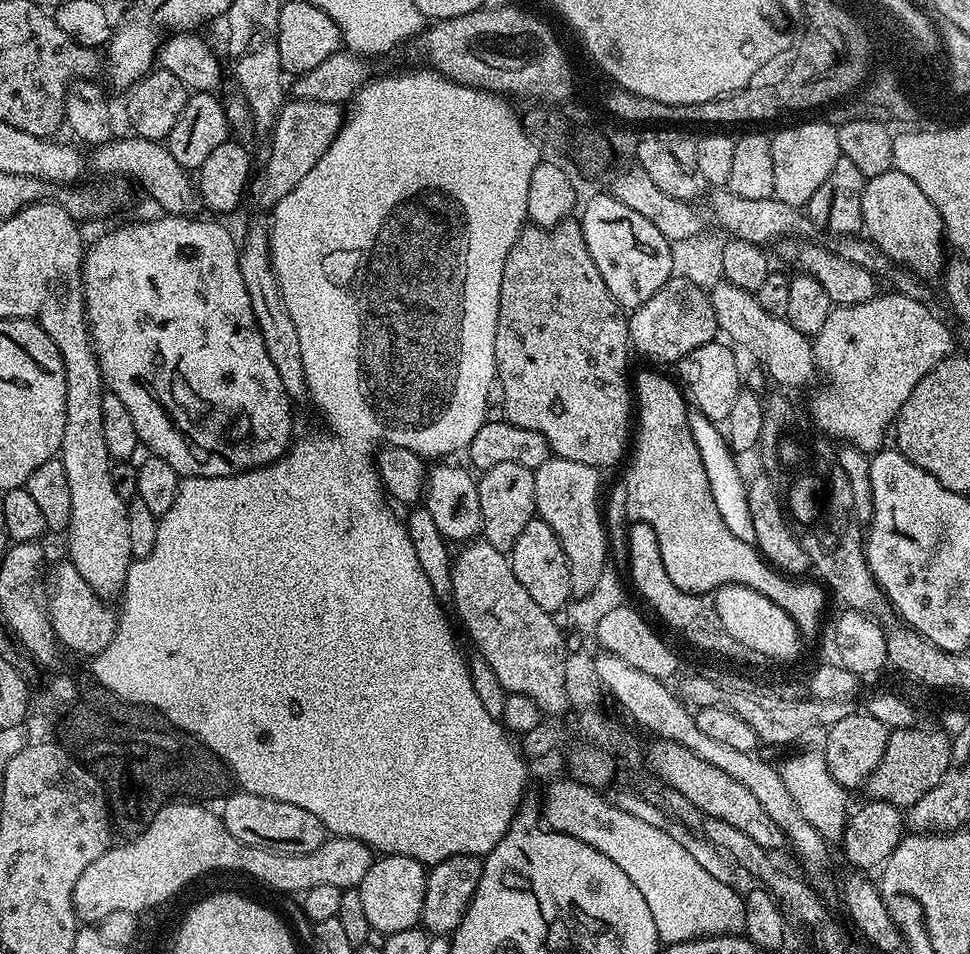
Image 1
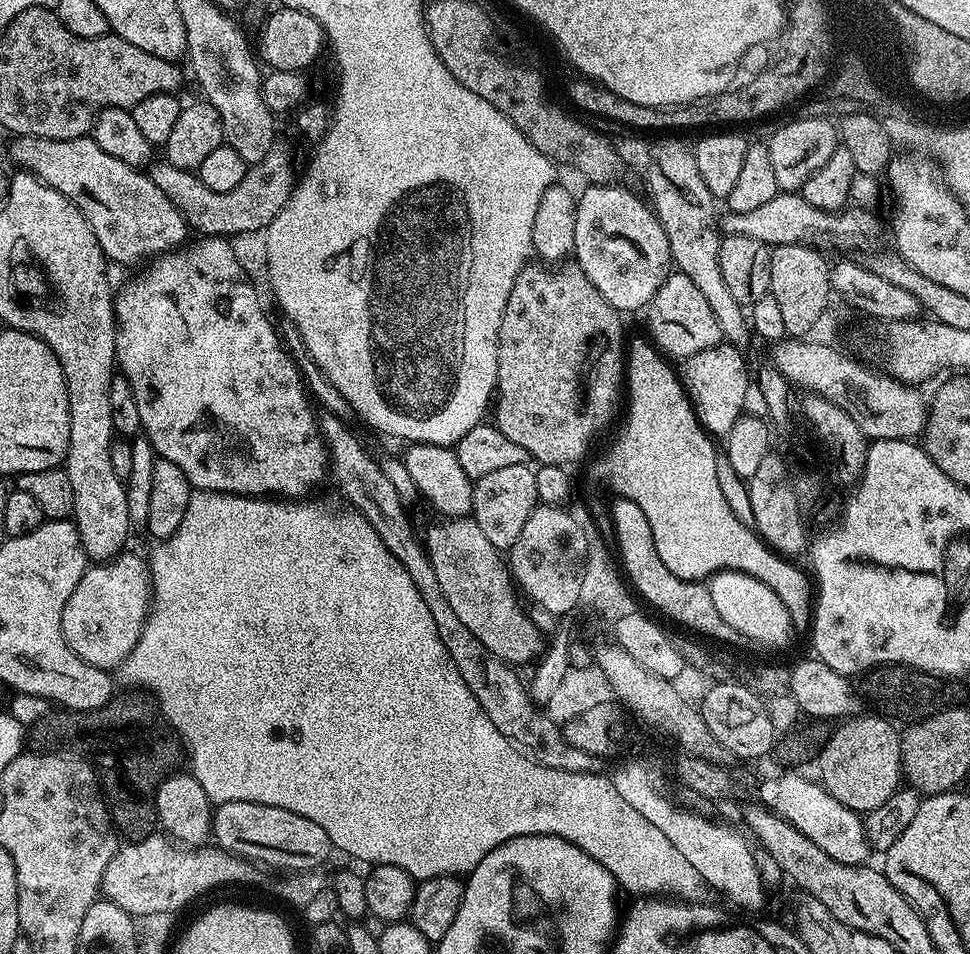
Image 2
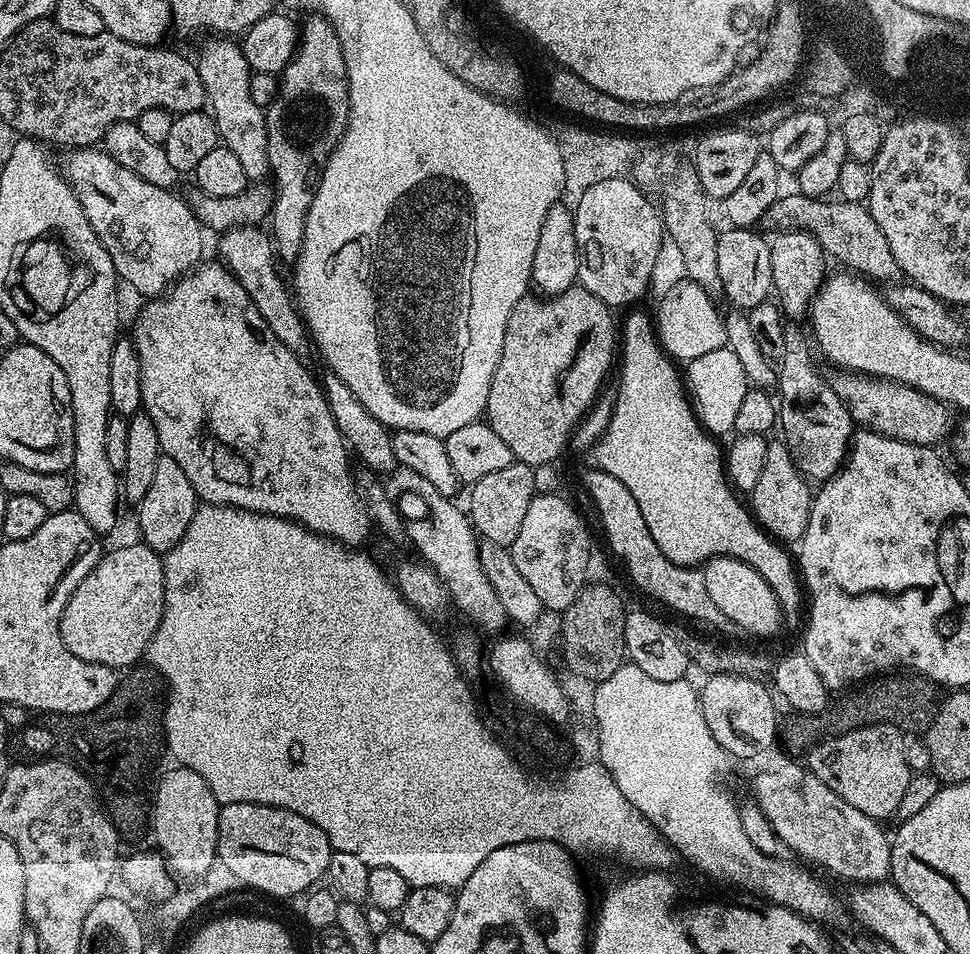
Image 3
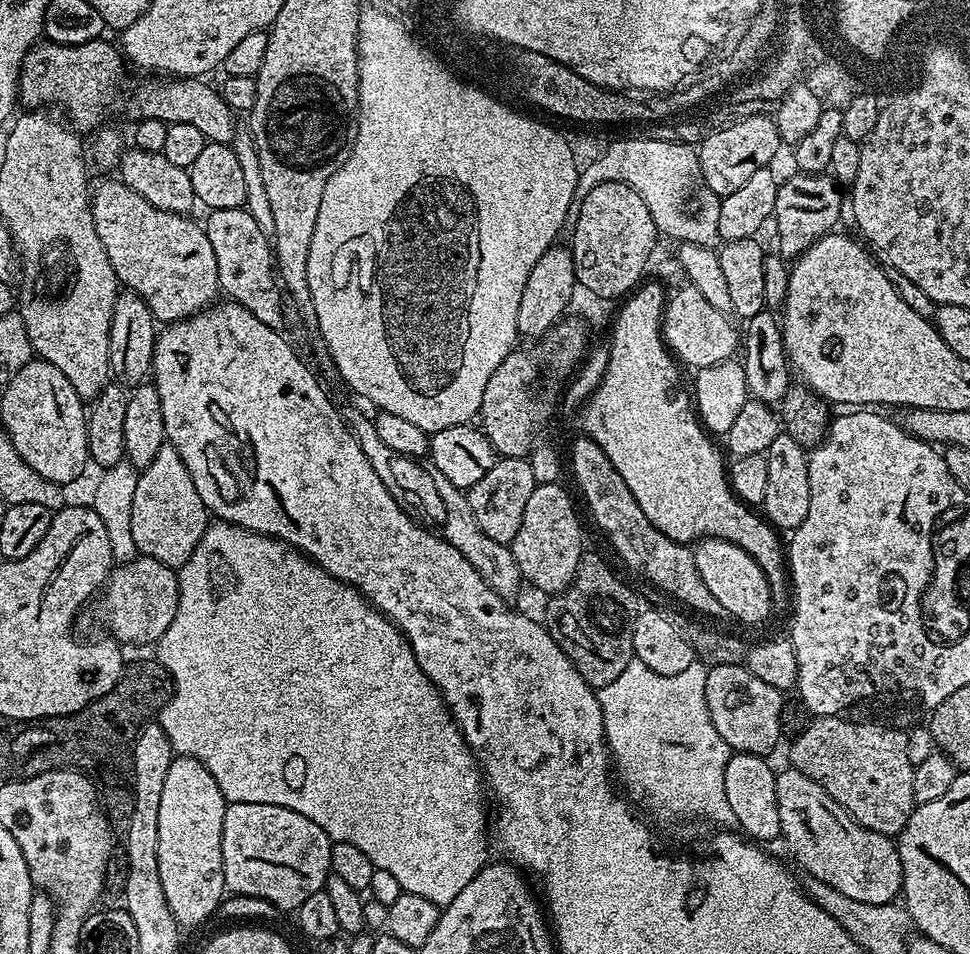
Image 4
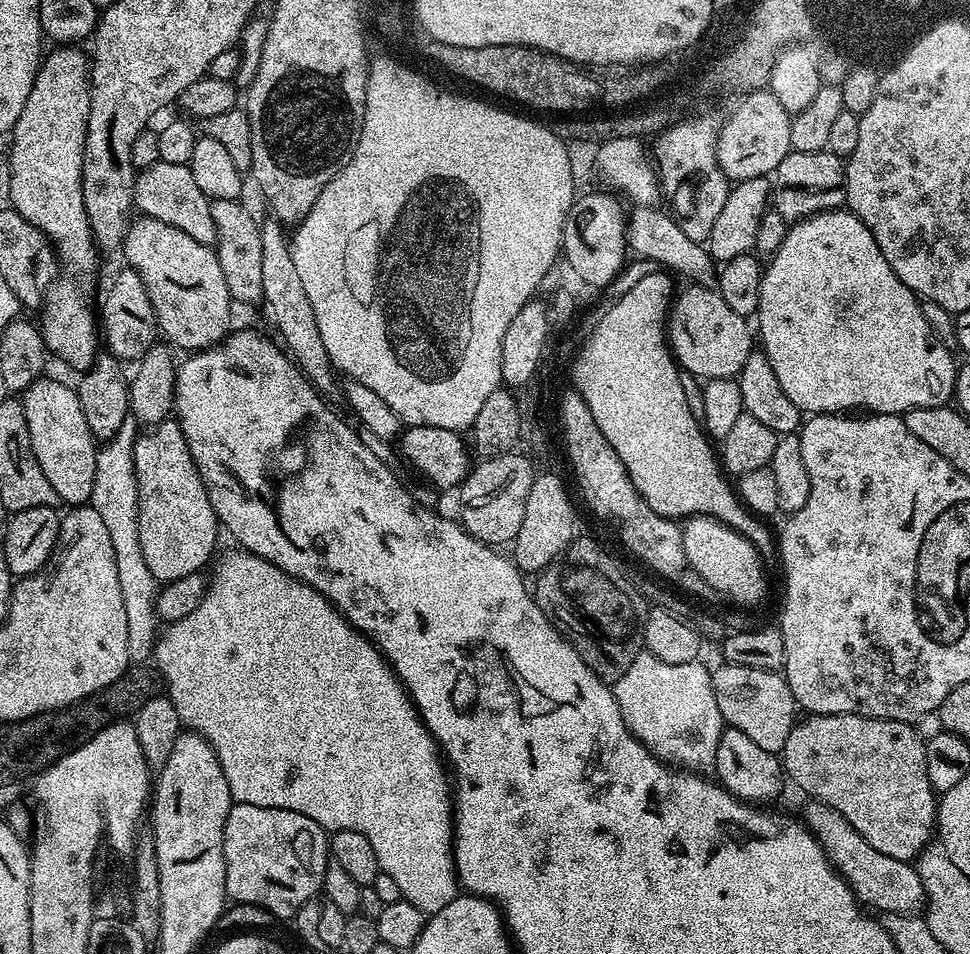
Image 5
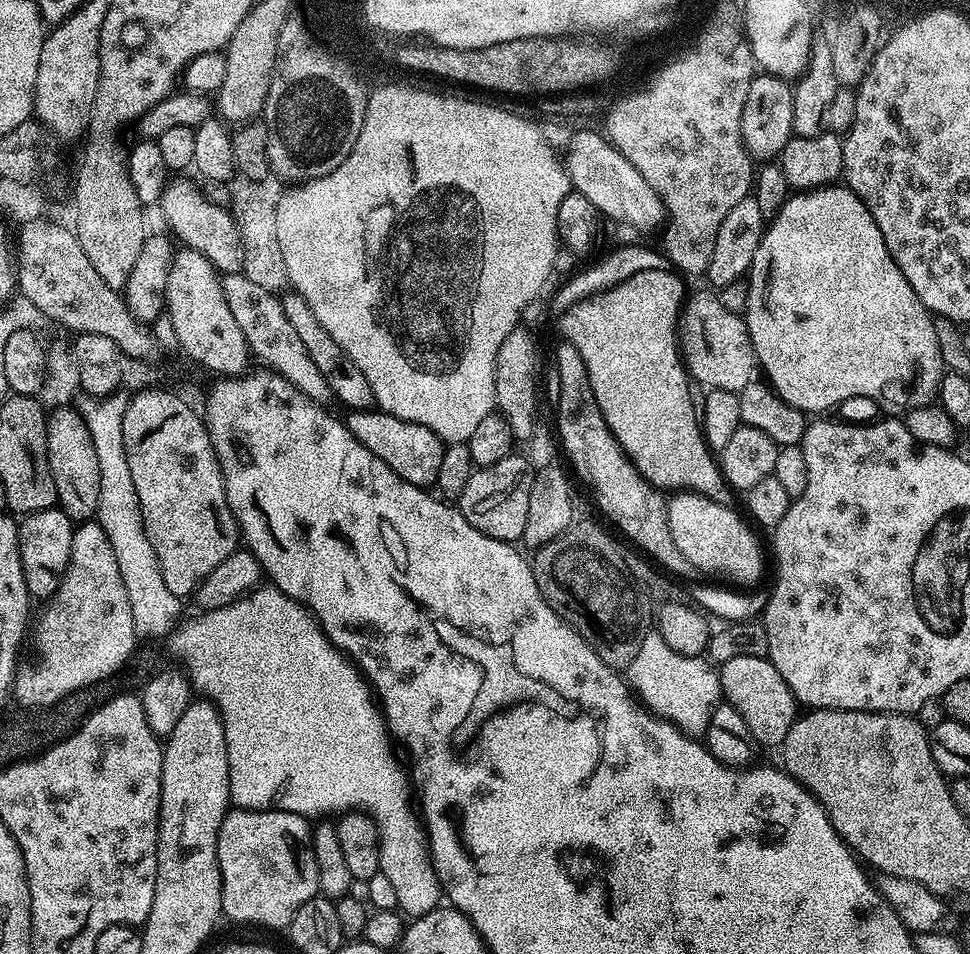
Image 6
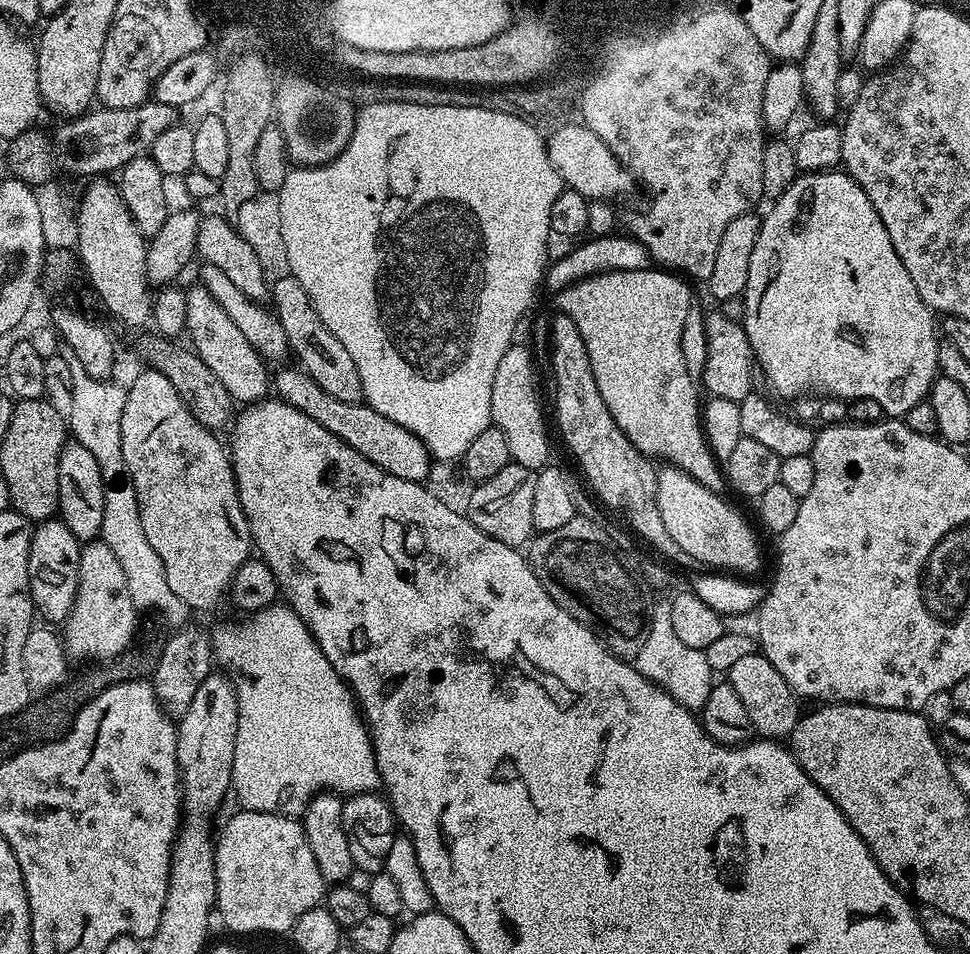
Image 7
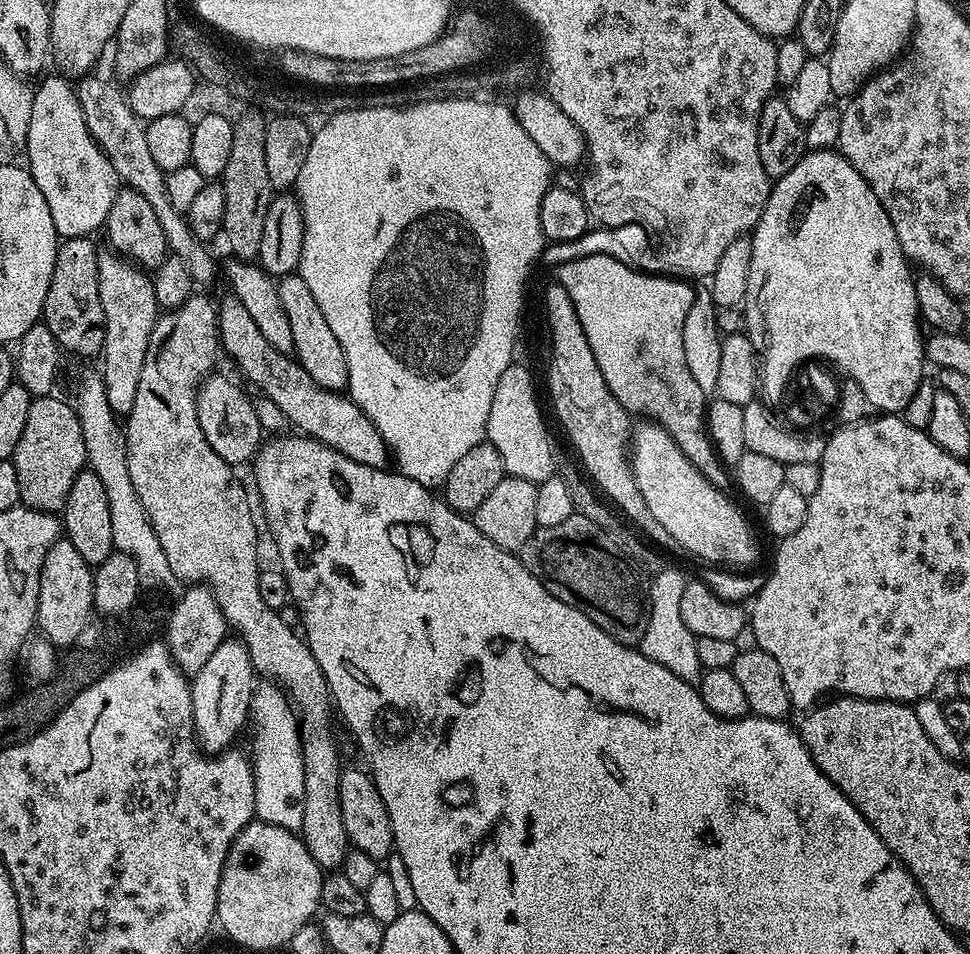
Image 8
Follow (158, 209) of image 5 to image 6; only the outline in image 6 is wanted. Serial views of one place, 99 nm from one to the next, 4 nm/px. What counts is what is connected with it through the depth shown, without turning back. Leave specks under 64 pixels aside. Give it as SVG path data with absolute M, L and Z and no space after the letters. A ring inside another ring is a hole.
M176 178L165 184L158 201L158 209L160 208L165 222L168 223L167 231L177 241L180 239L184 248L193 248L198 254L205 256L217 272L240 272L244 260L244 246L235 216L227 207L216 205L205 196L205 189L195 179L180 179L184 178Z

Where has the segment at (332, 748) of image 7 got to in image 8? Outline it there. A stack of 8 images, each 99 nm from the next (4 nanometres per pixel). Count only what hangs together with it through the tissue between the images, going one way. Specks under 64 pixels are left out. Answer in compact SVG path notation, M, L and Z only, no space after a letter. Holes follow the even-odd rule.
M264 682L252 694L250 759L254 774L255 819L274 826L298 830L302 826L302 804L305 801L300 725L283 688L275 682Z

